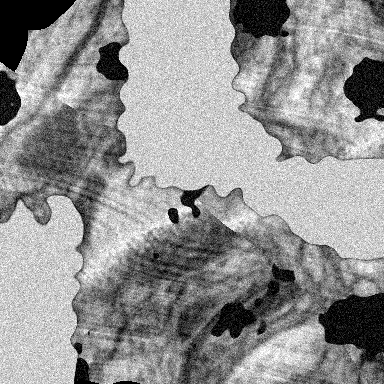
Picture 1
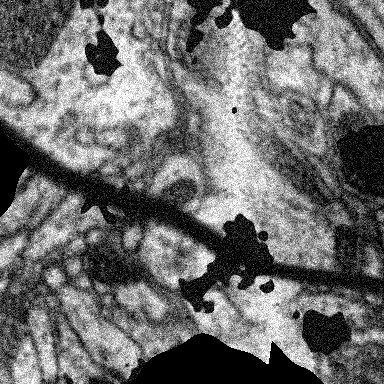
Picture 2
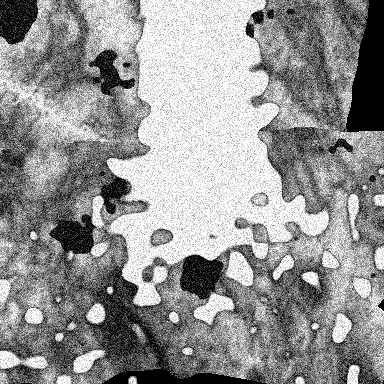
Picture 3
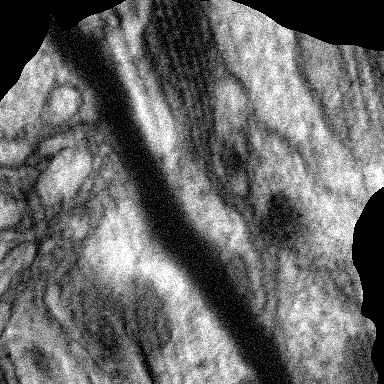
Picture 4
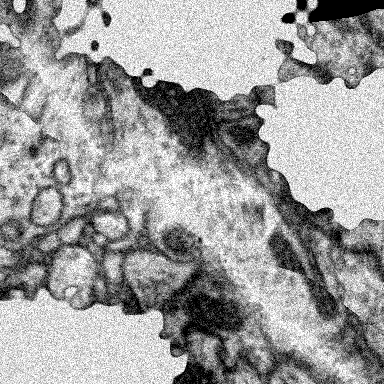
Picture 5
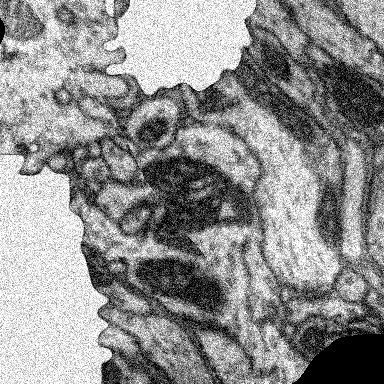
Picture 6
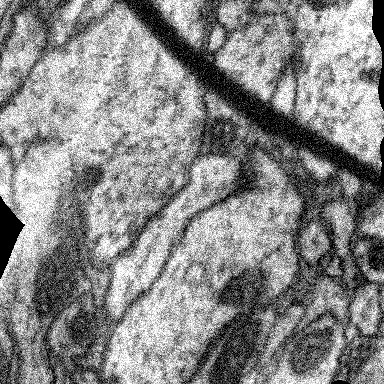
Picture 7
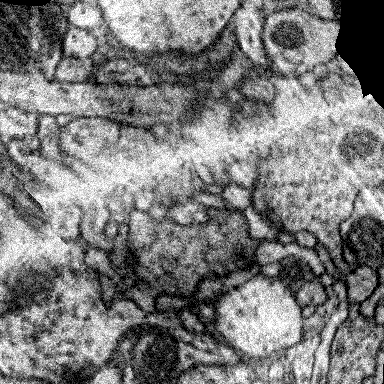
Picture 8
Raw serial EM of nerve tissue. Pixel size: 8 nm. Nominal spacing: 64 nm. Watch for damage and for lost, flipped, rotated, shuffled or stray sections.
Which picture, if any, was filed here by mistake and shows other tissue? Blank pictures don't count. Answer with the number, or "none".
8

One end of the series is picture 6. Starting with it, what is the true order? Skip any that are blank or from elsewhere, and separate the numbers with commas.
6, 2, 1, 5, 4, 3, 7

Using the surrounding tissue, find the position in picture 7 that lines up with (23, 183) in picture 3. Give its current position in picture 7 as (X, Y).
(340, 178)

